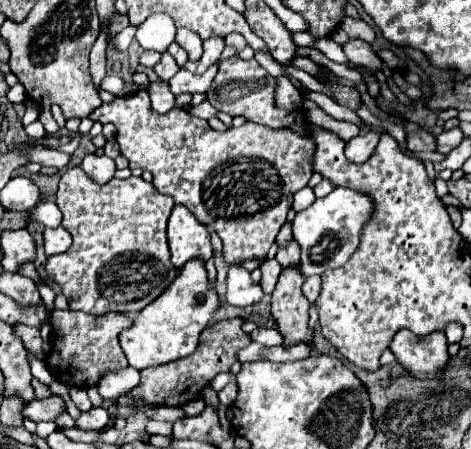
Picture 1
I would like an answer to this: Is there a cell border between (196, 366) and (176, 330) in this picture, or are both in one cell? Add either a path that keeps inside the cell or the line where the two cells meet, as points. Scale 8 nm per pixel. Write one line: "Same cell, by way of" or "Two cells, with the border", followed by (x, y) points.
Two cells, with the border (140, 370), (190, 357), (199, 344), (201, 333), (208, 325)

